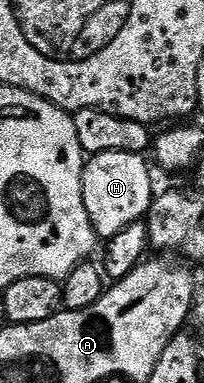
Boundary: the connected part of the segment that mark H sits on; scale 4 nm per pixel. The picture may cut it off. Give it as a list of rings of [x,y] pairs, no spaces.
[[[100,153],[85,160],[82,168],[84,209],[88,209],[94,231],[103,240],[109,241],[116,233],[128,229],[128,225],[145,220],[156,194],[146,158],[145,154],[136,153]]]

